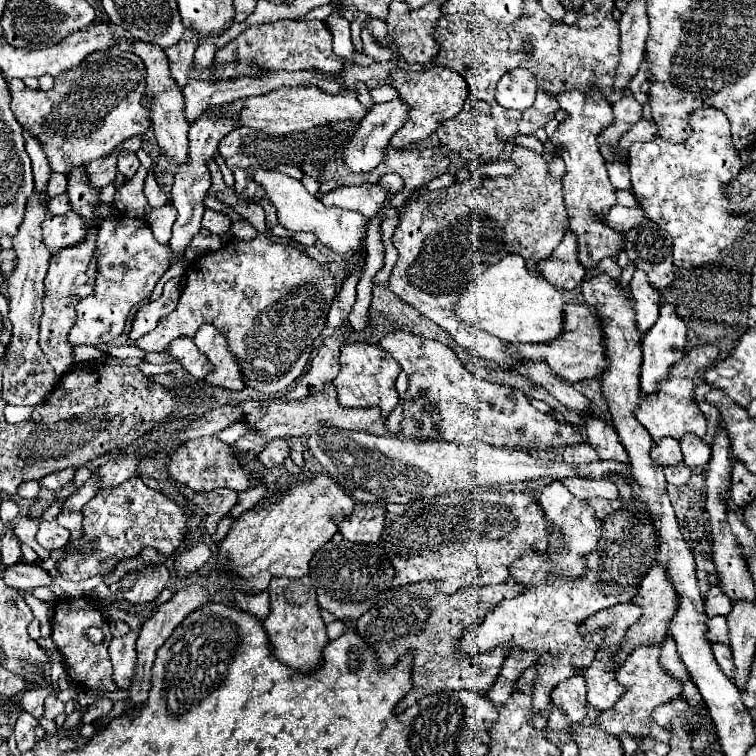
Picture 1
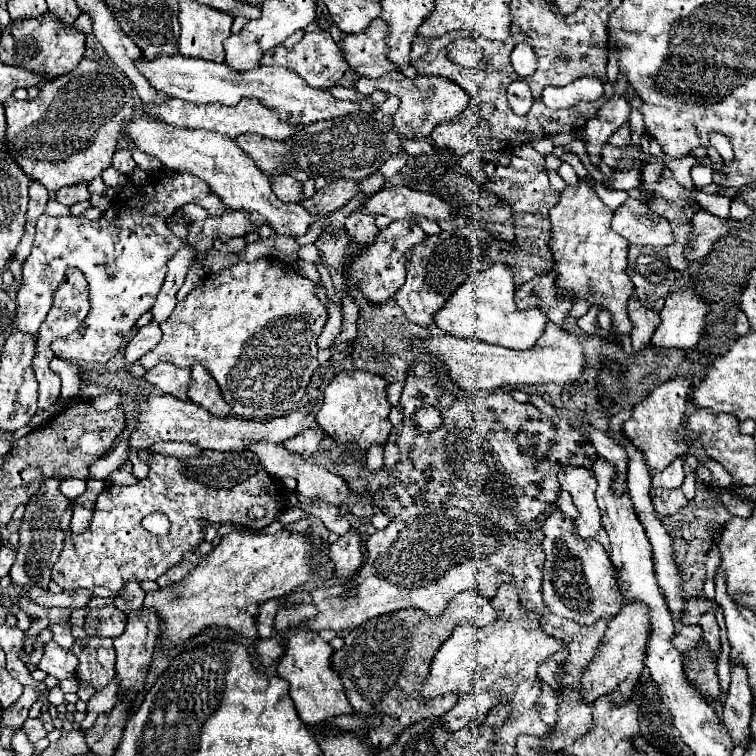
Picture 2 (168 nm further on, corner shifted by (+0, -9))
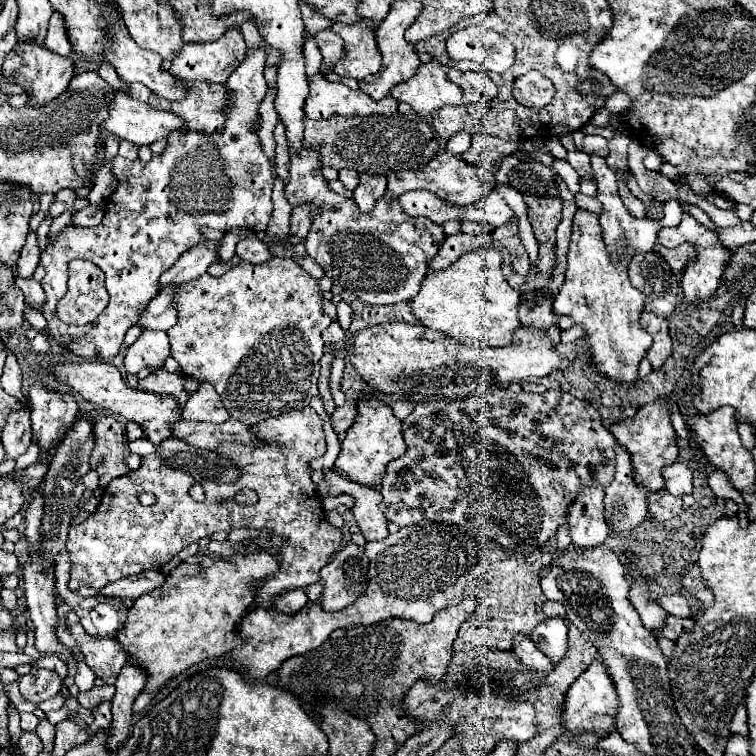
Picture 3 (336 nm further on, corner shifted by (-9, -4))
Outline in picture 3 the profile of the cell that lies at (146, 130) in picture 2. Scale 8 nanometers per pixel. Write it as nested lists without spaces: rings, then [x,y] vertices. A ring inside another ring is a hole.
[[[124,91],[114,93],[108,113],[110,117],[100,125],[108,133],[136,143],[138,147],[152,145],[154,141],[168,137],[168,133],[174,129],[186,127],[186,123],[182,119],[176,119],[176,115],[170,111],[156,111],[154,107],[132,99]]]

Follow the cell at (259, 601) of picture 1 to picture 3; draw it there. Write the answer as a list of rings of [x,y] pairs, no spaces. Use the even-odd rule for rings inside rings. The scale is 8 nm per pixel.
[[[292,589],[292,591],[286,591],[284,595],[280,595],[280,597],[276,599],[274,609],[280,611],[280,613],[294,615],[294,613],[298,613],[306,603],[308,603],[308,597],[306,597],[304,589]]]

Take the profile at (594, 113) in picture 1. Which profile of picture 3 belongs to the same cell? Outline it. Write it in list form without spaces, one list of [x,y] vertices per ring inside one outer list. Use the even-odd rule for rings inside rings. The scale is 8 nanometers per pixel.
[[[578,209],[572,225],[566,281],[552,303],[552,311],[556,315],[566,315],[576,325],[584,327],[584,339],[594,371],[622,385],[636,383],[638,363],[652,347],[652,337],[638,323],[642,305],[644,295],[630,285],[626,259],[614,263],[606,253],[598,215]]]

